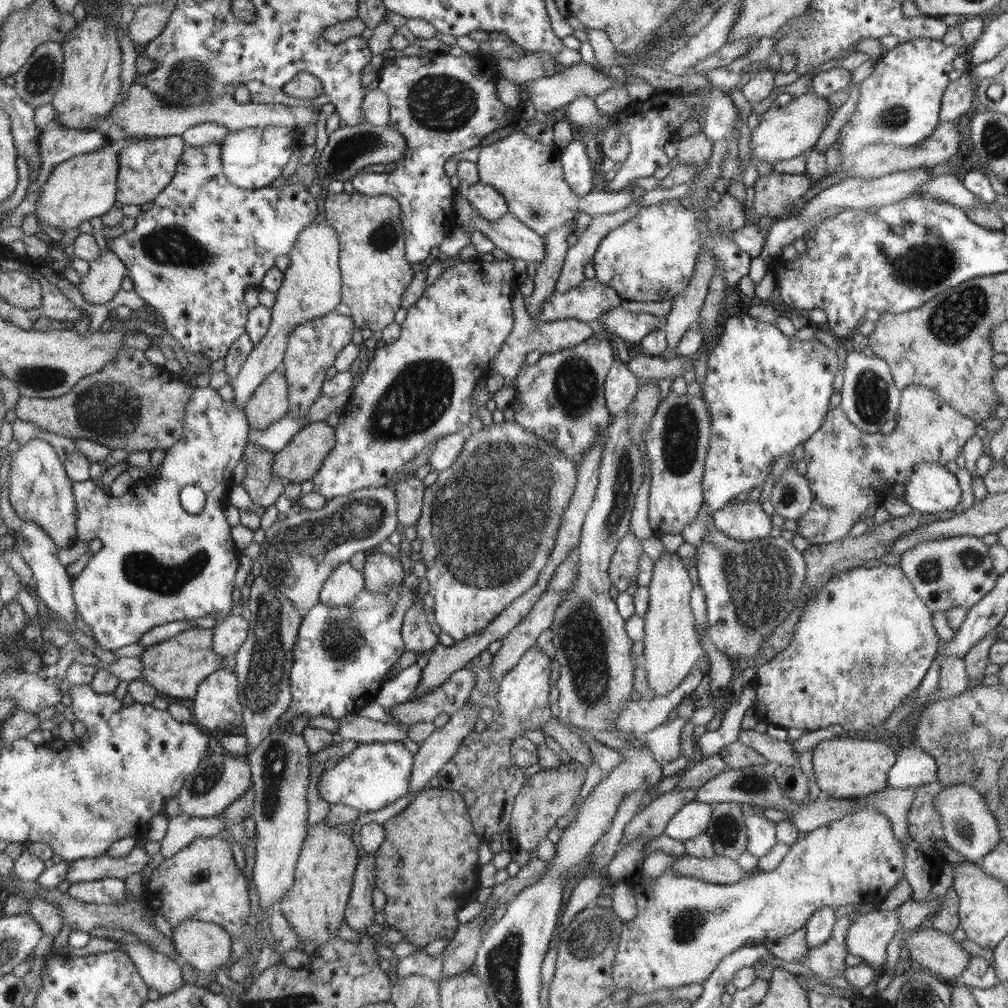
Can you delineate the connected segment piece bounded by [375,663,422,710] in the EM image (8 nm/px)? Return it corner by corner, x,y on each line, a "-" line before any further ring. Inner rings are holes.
414,663
402,669
396,677
389,678
378,691
375,700
386,710
396,704
407,703
417,691
421,683
422,669

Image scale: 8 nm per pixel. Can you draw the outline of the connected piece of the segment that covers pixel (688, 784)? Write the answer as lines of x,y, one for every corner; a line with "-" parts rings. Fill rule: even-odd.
719,754
703,758
682,772
674,791
697,789
726,768
728,766

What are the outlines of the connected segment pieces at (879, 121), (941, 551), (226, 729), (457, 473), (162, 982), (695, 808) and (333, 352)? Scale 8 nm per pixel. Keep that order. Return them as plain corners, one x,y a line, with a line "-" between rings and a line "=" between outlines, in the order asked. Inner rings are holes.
915,38
899,43
892,50
886,50
878,59
874,71
860,82
860,94
857,107
852,117
840,129
840,137
836,141
841,152
840,158
857,153
863,146
872,143
890,143
901,147
911,147
928,138
938,123
941,100
948,86
948,73
953,69
953,58
964,53
959,44
946,46
941,39
=
971,536
944,537
915,544
901,554
899,564
931,613
948,611
955,606
969,609
994,588
1000,576
989,557
989,546
982,538
=
218,669
211,672
198,685
194,699
193,722
200,726
208,735
220,734
242,735
244,732
242,706
238,700
238,681
234,672
228,669
=
516,422
494,423
490,428
478,432
467,431
466,444
454,462
446,470
439,471
437,481
425,488
422,516
418,517
415,524
417,539
422,544
421,558
427,570
429,593
434,598
436,624
440,626
442,635
450,635
456,642
482,632
513,600
536,584
536,578
545,568
553,551
562,517
570,505
576,483
577,468
574,461
=
120,941
119,948
132,959
144,983
160,995
172,994
184,986
181,961
168,958
142,943
=
694,800
686,803
668,822
665,833
672,839
686,842
706,832
713,813
713,806
=
336,310
327,312
320,318
299,324
288,337
287,347
282,364
287,379
288,401
290,409
288,414
298,417
304,422
304,427
312,425
308,421
308,412
312,404
322,396
322,386
326,381
326,370
330,369
336,361
337,354
352,340
355,324
351,317
337,313

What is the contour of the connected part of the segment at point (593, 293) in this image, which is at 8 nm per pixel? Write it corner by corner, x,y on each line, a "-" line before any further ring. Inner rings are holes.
595,278
584,279
577,287
571,288
568,292
561,293
555,290
553,296
542,304
539,318
546,322
573,318
589,323
592,322
592,320
599,320
602,318
606,311
621,306
620,302
622,302
622,298
619,294
616,294
613,288
602,284

